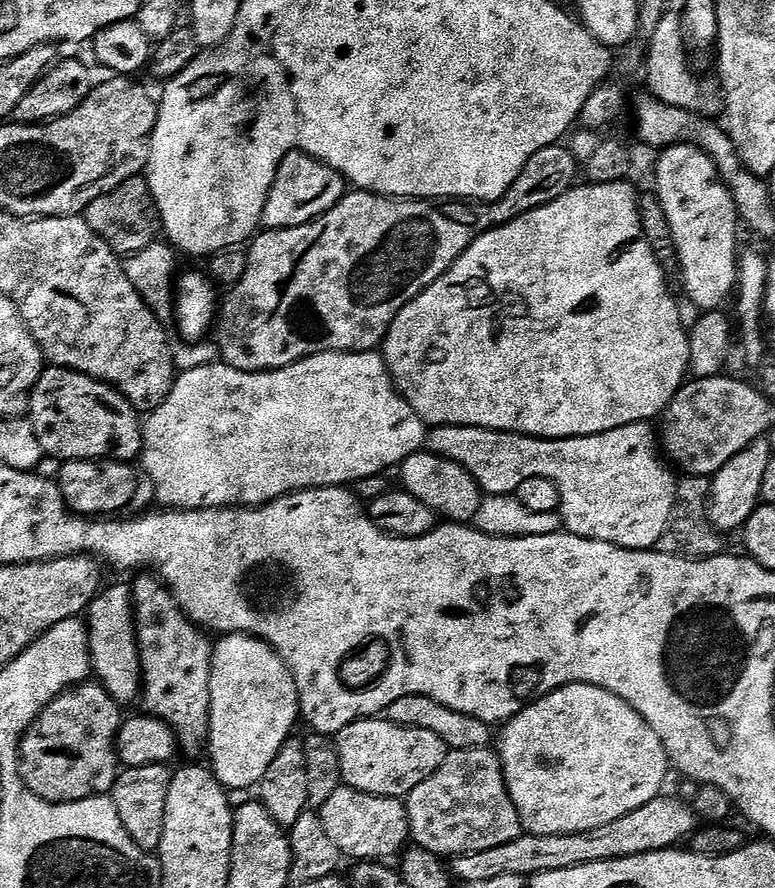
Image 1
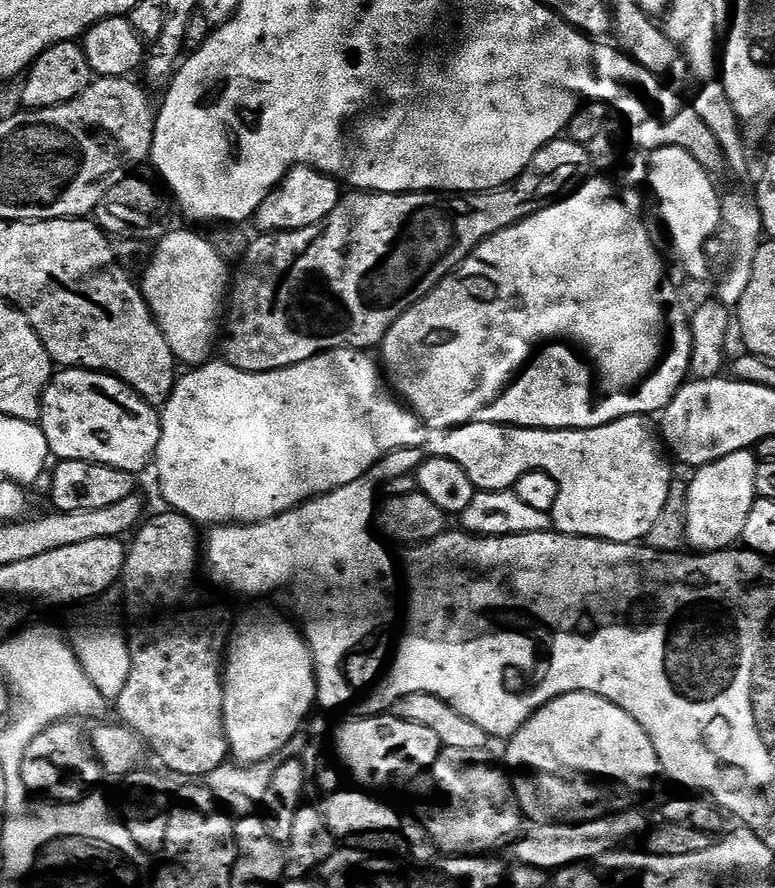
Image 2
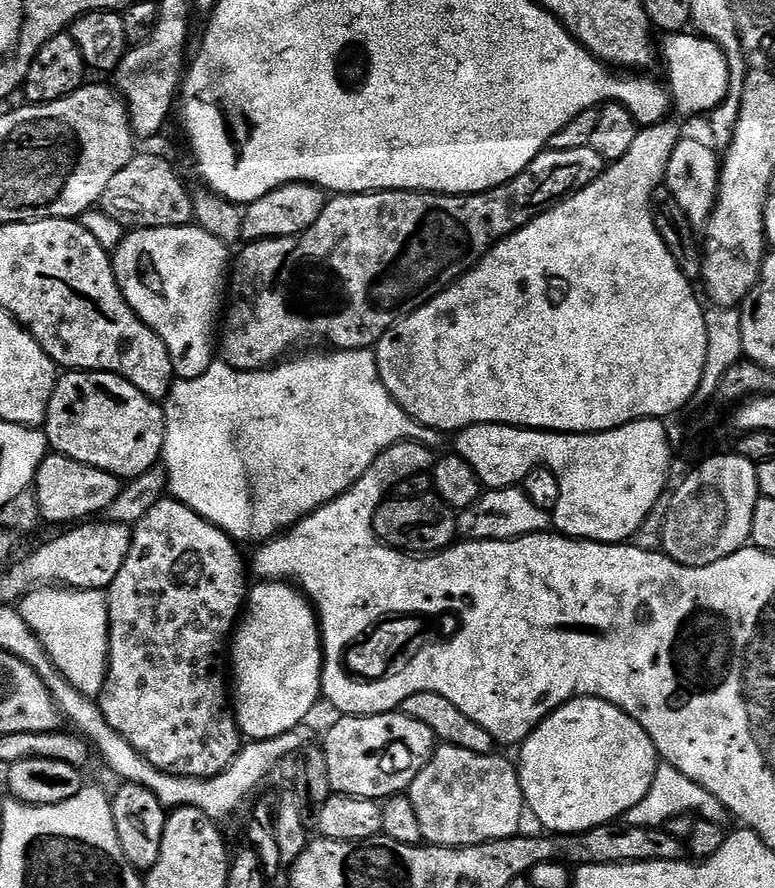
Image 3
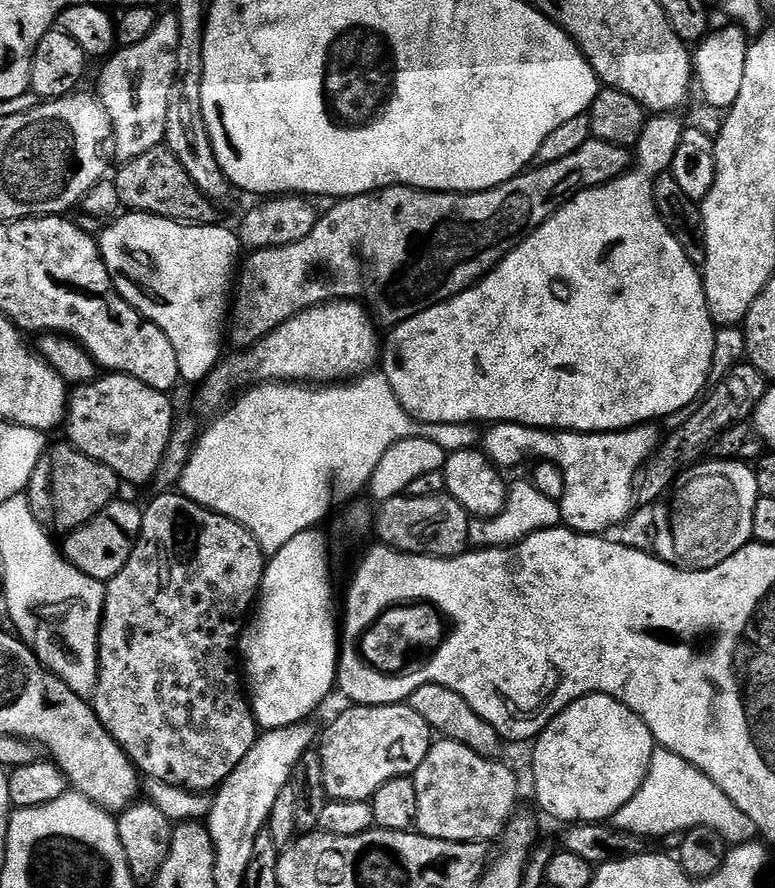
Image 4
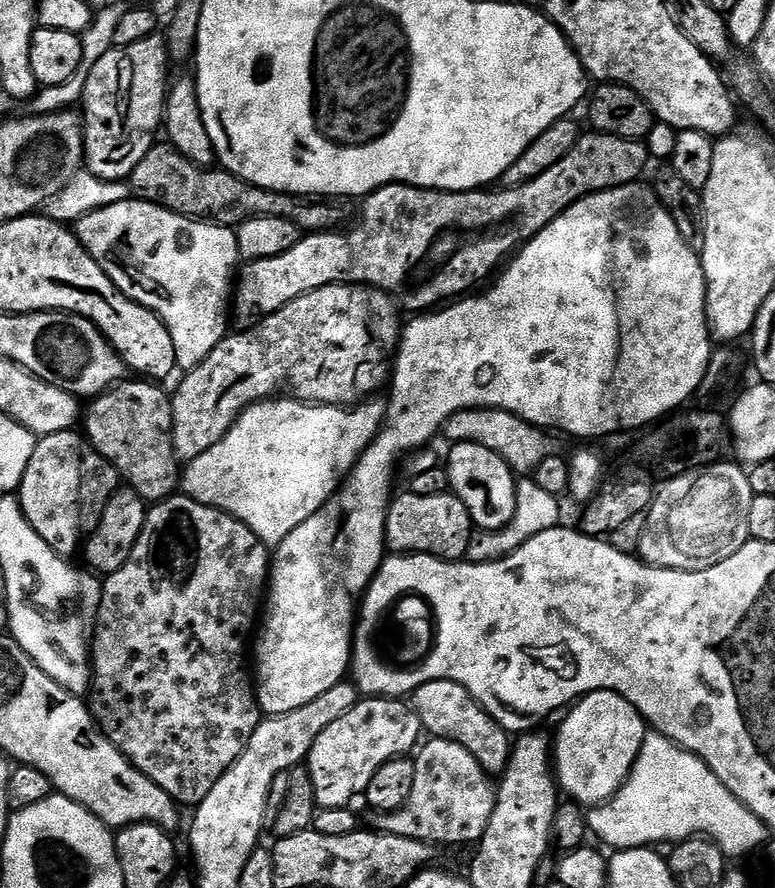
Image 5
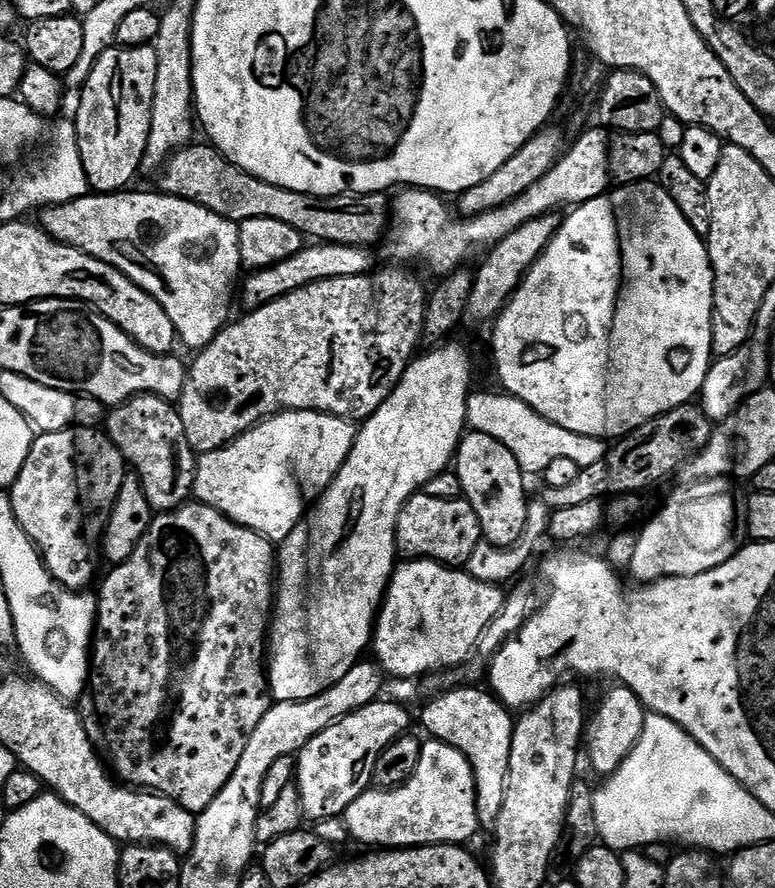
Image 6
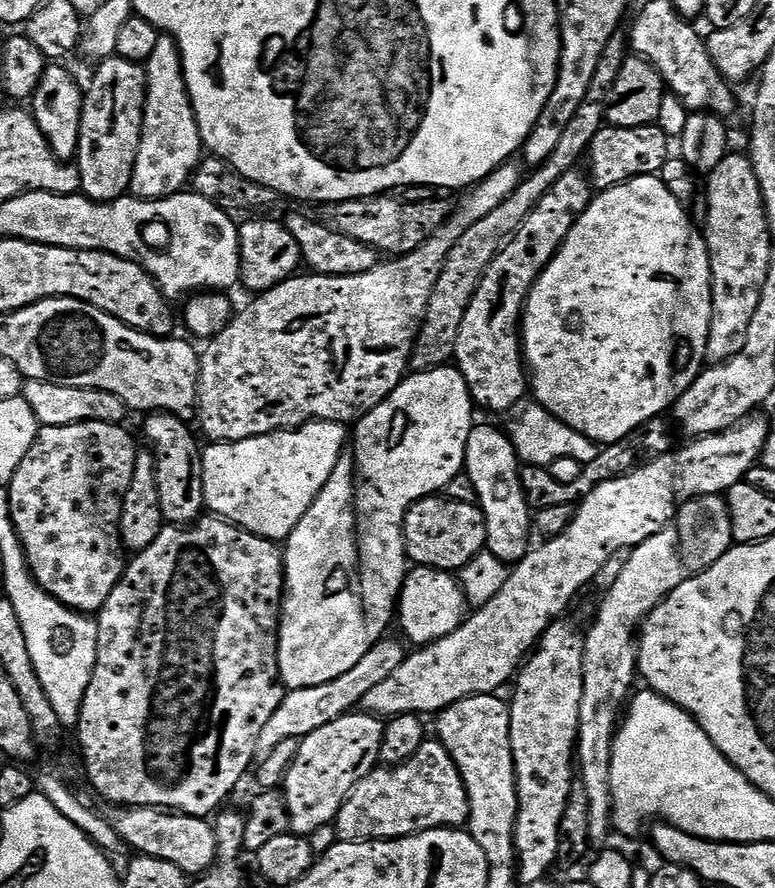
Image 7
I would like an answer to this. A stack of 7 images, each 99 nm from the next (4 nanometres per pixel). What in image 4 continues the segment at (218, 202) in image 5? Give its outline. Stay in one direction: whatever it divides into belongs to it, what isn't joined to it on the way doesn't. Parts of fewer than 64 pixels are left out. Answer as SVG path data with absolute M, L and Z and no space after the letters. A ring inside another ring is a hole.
M166 146L146 150L146 154L121 163L119 167L114 175L114 183L120 203L125 209L179 220L181 224L217 223L217 205L200 193L190 174L182 170L182 162L178 162L178 158L174 158Z

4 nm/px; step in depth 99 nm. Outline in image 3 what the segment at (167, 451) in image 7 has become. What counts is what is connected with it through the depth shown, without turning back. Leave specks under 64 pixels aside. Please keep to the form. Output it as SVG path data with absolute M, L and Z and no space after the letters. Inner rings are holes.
M65 371L54 386L42 431L48 437L48 447L53 453L74 458L74 462L86 462L125 481L157 467L164 454L163 407L146 394L142 394L142 390L138 390L130 381L123 380L113 372Z

